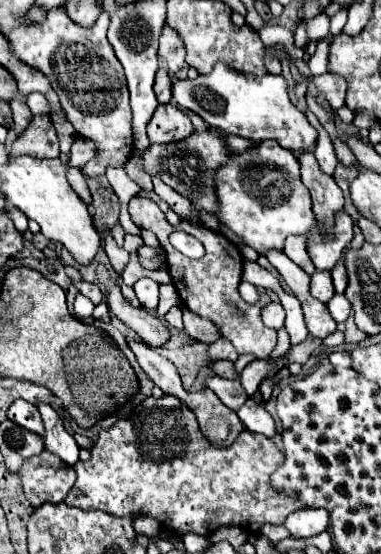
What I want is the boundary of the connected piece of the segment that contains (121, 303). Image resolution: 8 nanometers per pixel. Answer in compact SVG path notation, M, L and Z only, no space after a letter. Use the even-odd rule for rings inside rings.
M102 263L96 265L96 275L98 283L106 287L106 305L110 307L112 315L118 317L130 329L134 329L144 339L144 343L148 343L150 347L160 347L168 339L168 327L162 325L160 319L150 315L146 309L138 309L126 303L126 299L122 299L120 293L120 283L108 273L108 269Z

